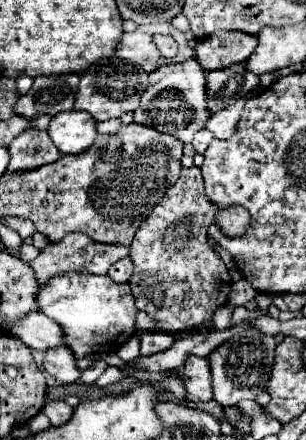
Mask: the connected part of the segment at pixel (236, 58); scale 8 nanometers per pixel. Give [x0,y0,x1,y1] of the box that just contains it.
[195,31,257,71]

